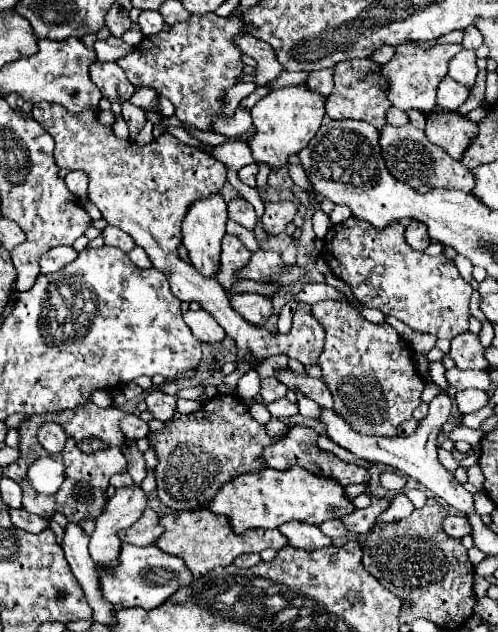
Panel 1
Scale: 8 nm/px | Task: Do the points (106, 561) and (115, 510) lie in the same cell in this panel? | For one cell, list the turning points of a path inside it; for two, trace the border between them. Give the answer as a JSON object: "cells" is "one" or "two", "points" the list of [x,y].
{"cells":"one","points":[[100,554]]}

